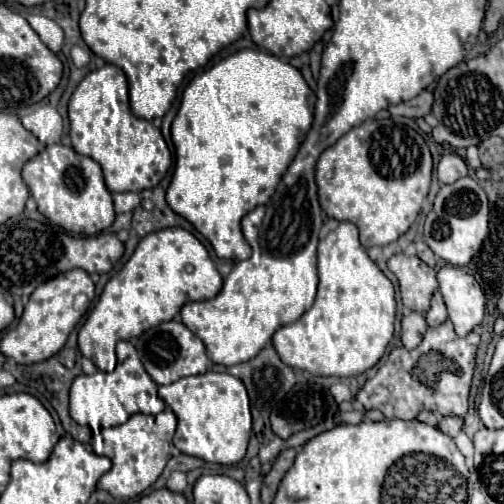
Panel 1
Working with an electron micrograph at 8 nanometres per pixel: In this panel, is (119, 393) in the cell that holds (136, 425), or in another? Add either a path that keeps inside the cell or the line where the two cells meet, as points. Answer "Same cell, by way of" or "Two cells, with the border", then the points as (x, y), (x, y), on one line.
Two cells, with the border (105, 456), (103, 430), (124, 424), (129, 419), (130, 414), (156, 416), (165, 410), (166, 407)

